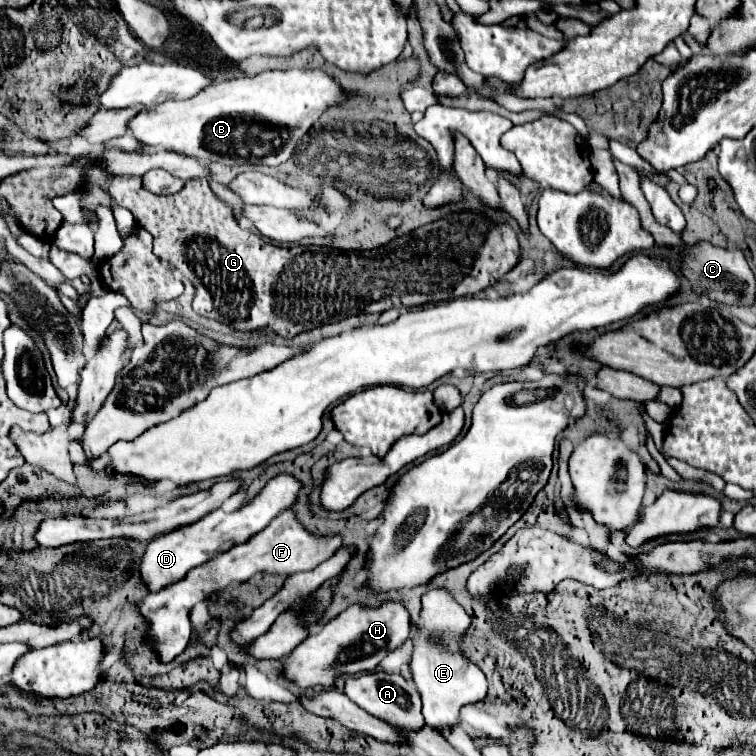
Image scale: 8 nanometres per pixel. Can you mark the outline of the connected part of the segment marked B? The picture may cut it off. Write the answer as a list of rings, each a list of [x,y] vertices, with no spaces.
[[[292,68],[292,70],[268,70],[252,78],[238,78],[228,82],[216,82],[202,90],[198,96],[190,100],[172,100],[166,104],[158,104],[150,110],[142,110],[136,118],[130,120],[130,132],[150,148],[158,150],[174,150],[178,154],[194,156],[206,162],[220,162],[226,166],[240,164],[264,164],[264,166],[280,166],[296,152],[296,146],[308,134],[312,124],[334,106],[340,106],[348,96],[356,92],[344,90],[328,72],[312,68]]]

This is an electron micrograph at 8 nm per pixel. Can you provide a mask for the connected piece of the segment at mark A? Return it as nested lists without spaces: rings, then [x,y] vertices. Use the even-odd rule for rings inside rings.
[[[372,672],[358,678],[346,680],[346,696],[358,704],[362,710],[370,712],[372,716],[378,716],[380,720],[388,720],[394,726],[404,726],[410,730],[418,730],[424,726],[422,716],[422,702],[418,690],[406,682],[400,674],[388,674],[388,672]]]

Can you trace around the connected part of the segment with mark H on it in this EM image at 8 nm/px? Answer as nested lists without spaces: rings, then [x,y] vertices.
[[[382,602],[380,606],[354,604],[336,618],[328,620],[320,630],[312,632],[284,662],[284,676],[300,688],[316,684],[330,686],[340,674],[362,674],[374,670],[388,652],[398,648],[410,634],[408,610],[398,602]]]

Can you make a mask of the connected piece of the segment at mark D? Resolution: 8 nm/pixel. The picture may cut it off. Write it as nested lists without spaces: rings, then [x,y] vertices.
[[[278,474],[272,480],[268,480],[268,484],[242,508],[238,508],[230,514],[218,508],[196,524],[188,524],[184,528],[176,528],[176,532],[158,536],[156,540],[152,540],[148,544],[144,558],[140,562],[142,580],[148,584],[150,592],[156,592],[160,588],[174,584],[176,580],[184,578],[188,574],[188,570],[192,570],[194,566],[200,566],[200,564],[212,560],[218,552],[226,552],[232,546],[246,542],[256,532],[264,530],[272,518],[276,518],[280,512],[288,510],[298,500],[300,490],[302,490],[302,482],[298,482],[298,478],[294,478],[290,474]]]

